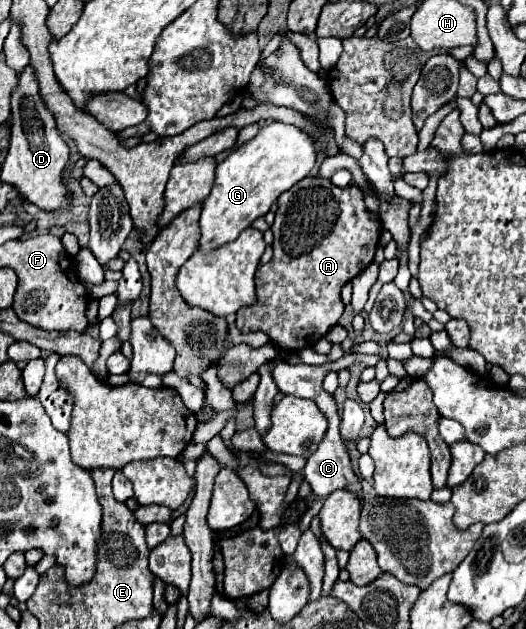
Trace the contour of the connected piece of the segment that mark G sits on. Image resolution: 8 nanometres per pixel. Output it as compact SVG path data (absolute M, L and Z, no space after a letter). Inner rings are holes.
M271 122L263 126L251 142L233 150L221 164L217 164L215 184L211 194L203 202L203 212L199 220L199 250L207 254L235 240L241 234L241 230L253 224L253 220L265 216L271 204L285 190L303 180L315 166L315 160L315 144L311 136L303 130L283 122Z

